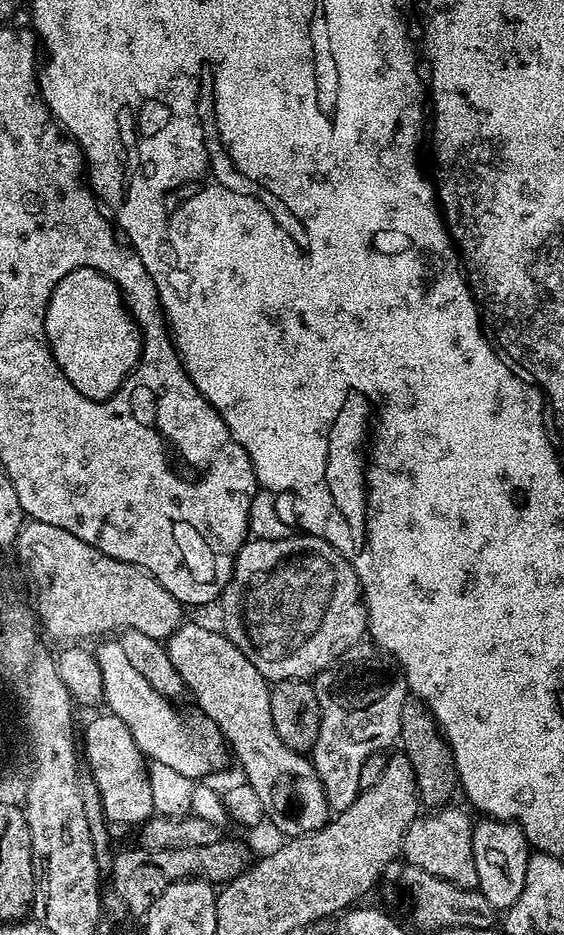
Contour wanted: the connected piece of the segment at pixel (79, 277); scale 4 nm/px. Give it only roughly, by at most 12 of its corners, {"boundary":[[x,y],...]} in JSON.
{"boundary":[[108,276],[59,280],[44,315],[56,364],[96,403],[125,383],[140,325]]}

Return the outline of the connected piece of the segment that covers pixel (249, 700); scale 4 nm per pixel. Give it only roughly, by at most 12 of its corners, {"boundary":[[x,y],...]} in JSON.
{"boundary":[[223,631],[166,647],[285,837],[330,809],[307,755],[270,718],[269,681]]}

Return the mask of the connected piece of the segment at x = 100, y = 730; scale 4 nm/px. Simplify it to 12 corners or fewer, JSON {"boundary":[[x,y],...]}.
{"boundary":[[96,716],[82,736],[105,817],[153,811],[146,757],[126,722]]}

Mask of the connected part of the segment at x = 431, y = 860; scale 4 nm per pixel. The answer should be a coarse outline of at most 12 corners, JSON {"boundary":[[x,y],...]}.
{"boundary":[[462,809],[417,815],[407,863],[465,890],[477,887],[474,820]]}

